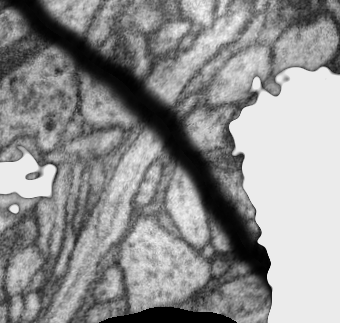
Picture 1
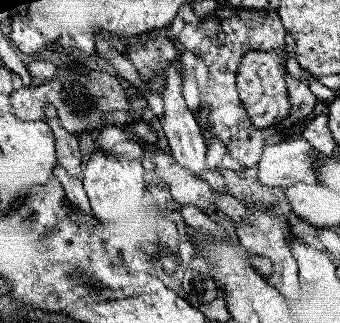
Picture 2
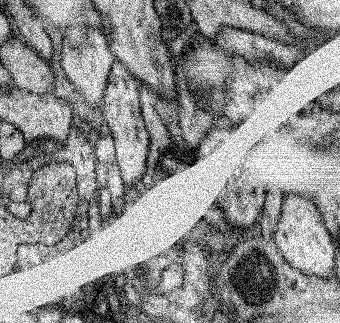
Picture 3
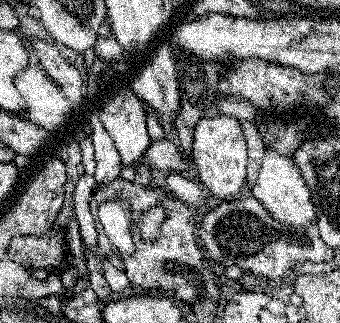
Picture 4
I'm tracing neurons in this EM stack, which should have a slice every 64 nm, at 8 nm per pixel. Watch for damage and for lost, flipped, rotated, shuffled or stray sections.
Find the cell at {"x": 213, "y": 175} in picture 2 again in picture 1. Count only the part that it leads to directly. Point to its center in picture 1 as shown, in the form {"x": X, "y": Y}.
{"x": 185, "y": 194}

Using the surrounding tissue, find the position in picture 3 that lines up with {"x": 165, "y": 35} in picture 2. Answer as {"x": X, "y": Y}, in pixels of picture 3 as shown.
{"x": 146, "y": 310}

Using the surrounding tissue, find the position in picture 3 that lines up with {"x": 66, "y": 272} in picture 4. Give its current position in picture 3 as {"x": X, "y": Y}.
{"x": 84, "y": 308}

